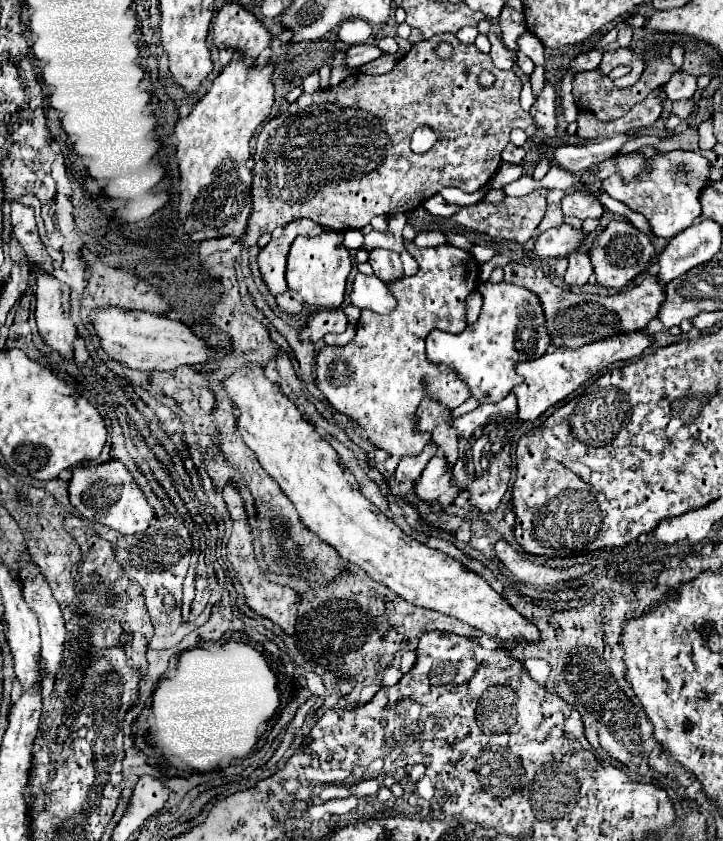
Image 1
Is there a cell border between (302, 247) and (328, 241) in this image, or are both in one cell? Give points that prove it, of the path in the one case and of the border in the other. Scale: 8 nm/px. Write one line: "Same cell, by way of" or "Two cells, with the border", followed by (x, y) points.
Same cell, by way of (315, 247)

